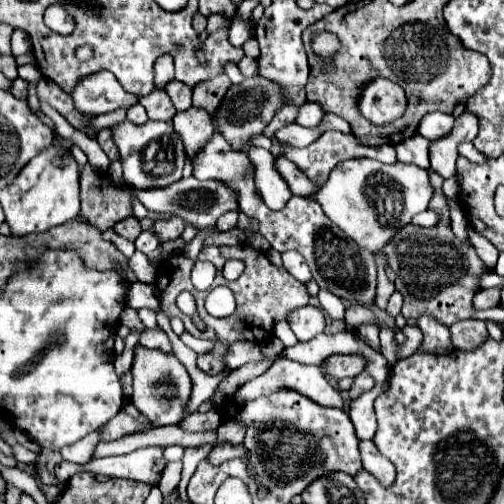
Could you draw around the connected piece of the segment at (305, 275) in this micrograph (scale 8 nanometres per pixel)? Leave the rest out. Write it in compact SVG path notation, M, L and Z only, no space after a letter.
M283 252L283 268L293 274L299 282L309 282L311 280L311 272L309 272L309 266L305 264L303 256L299 256L299 252Z

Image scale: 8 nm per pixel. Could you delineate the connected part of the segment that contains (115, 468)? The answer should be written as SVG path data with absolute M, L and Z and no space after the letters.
M149 446L135 450L125 456L109 456L95 458L95 474L105 474L109 478L131 478L155 484L159 472L165 468L165 460L161 456L159 446Z

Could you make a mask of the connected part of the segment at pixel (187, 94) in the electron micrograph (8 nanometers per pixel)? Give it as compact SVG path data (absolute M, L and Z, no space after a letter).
M169 80L165 92L171 96L173 104L177 110L187 110L191 108L191 88L187 84L181 84L179 80Z

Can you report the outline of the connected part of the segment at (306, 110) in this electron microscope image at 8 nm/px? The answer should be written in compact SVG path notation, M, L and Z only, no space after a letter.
M305 102L301 108L299 108L299 116L297 116L297 124L305 126L305 128L319 128L323 118L325 118L325 110L315 104L315 102Z

